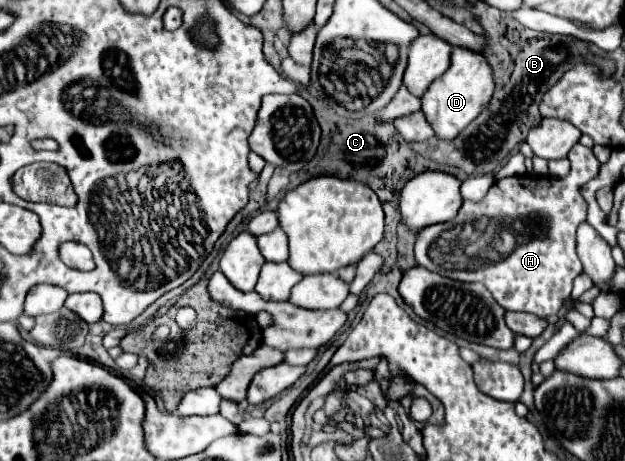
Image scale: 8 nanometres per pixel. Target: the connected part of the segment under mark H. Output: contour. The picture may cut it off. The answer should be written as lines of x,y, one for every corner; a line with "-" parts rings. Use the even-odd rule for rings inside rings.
576,143
570,149
568,159
570,173
564,179
538,175
498,179
480,203
464,201
464,205
460,207
458,215
452,221
420,229
414,245
418,265
456,281
484,283
492,297
506,311
528,311
538,317
558,313
564,301
570,297
574,277
582,273
582,265
576,255
576,229
580,223
586,221
588,203
584,201
580,189
600,171
600,163
594,157
592,149
580,143

